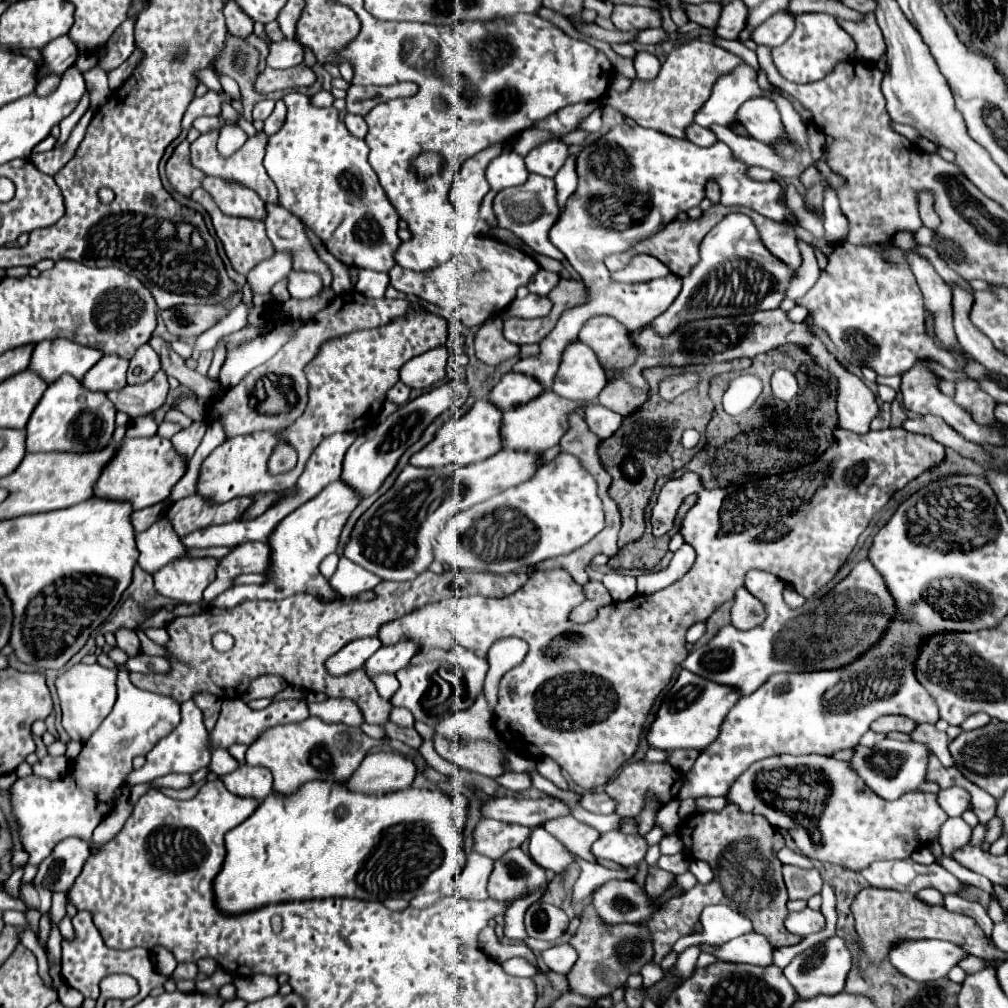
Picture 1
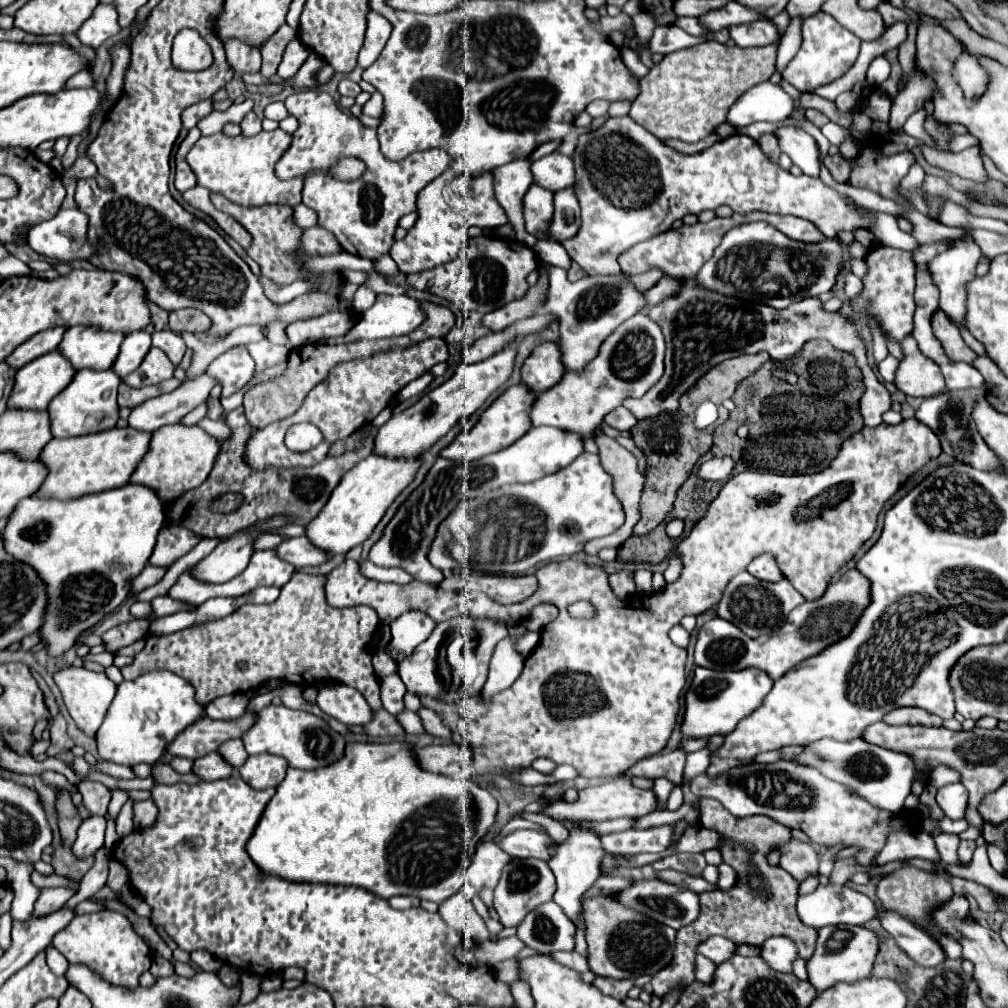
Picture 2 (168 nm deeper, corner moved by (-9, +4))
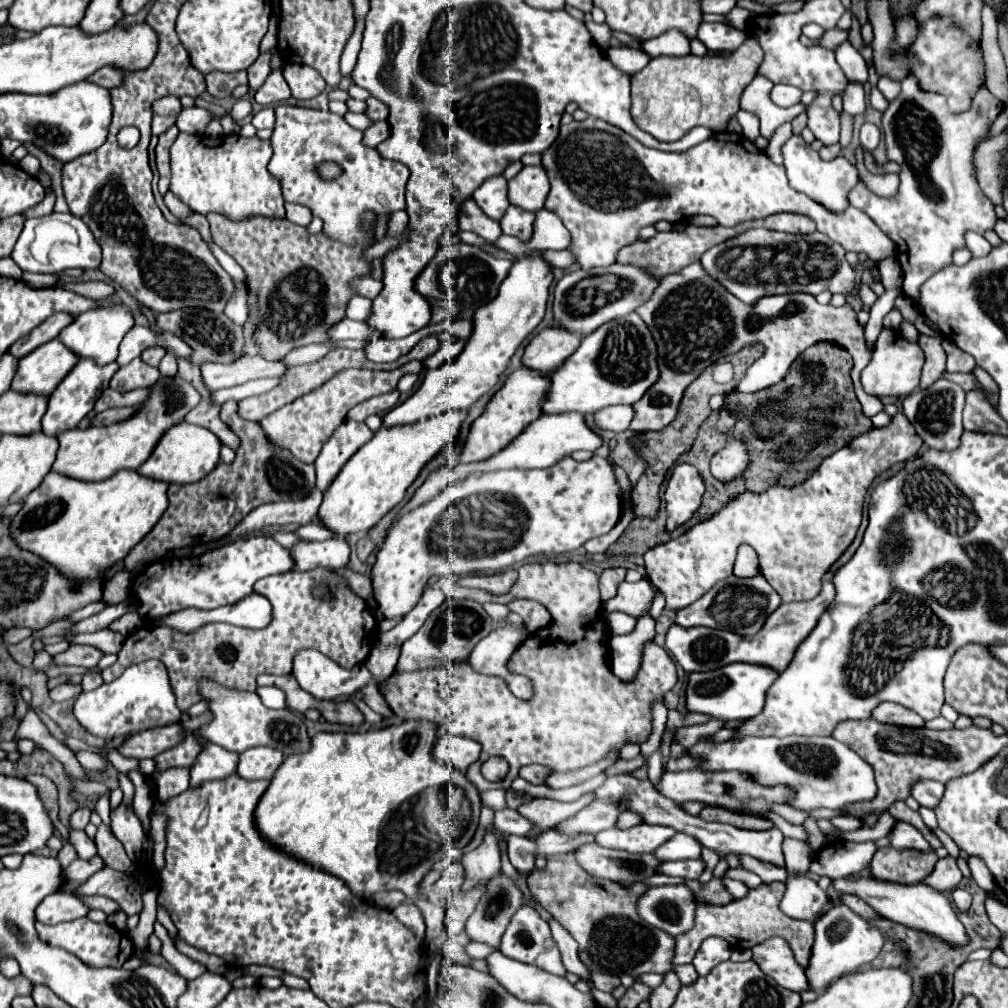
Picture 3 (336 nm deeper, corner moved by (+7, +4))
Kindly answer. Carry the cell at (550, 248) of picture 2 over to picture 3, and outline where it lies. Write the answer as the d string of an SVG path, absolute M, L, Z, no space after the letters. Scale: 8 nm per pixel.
M544 250L544 252L542 252L542 258L544 258L552 268L568 268L568 266L572 266L572 264L576 262L568 250L562 250L562 252Z

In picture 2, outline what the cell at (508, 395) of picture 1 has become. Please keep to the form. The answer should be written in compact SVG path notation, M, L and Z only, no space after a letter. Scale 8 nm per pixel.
M544 342L526 358L522 366L522 382L534 392L544 392L560 382L564 372L560 346L556 342Z

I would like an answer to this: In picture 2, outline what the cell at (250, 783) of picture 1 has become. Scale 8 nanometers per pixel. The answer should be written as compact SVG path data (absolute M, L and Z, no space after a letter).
M260 754L250 756L244 762L244 766L240 768L240 776L252 788L262 790L262 788L276 788L284 780L286 770L288 770L286 758L274 754Z

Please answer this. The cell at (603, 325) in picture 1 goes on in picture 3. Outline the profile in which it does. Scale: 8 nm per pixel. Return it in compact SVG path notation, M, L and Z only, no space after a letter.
M636 312L616 318L586 336L572 356L550 374L550 388L542 402L542 414L580 412L594 414L612 404L634 404L658 380L656 344L648 326Z

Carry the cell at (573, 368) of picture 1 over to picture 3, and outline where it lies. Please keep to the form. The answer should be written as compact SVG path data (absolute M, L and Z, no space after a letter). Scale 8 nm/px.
M612 264L606 268L568 272L560 278L554 290L554 324L568 332L588 336L602 324L634 312L652 296L656 286L658 280L636 266Z

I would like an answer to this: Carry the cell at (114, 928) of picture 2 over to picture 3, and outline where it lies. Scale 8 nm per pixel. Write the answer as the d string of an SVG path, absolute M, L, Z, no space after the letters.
M78 918L56 926L44 926L36 922L36 932L44 944L68 950L70 954L78 956L84 964L92 968L122 968L122 964L134 954L134 946L128 940L128 936L118 934L114 926L110 926L108 922L92 922L88 918Z

